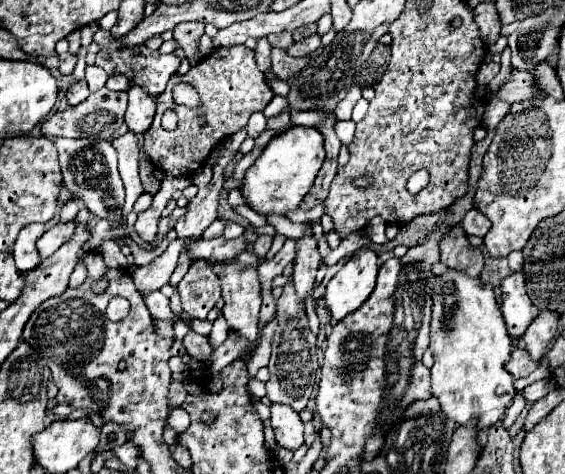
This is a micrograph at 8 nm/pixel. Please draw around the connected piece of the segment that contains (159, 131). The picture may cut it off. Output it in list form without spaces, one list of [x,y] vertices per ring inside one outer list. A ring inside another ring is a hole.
[[[231,46],[231,48],[217,48],[211,56],[203,58],[197,66],[193,66],[185,76],[173,74],[167,90],[157,96],[157,114],[151,128],[143,134],[145,136],[145,152],[151,162],[161,168],[169,176],[193,176],[209,156],[209,152],[229,138],[231,134],[243,130],[247,120],[253,112],[263,112],[265,106],[273,100],[273,92],[265,80],[265,74],[257,68],[255,52],[247,46]],[[179,82],[191,84],[201,100],[203,110],[207,114],[207,126],[201,126],[197,112],[189,106],[179,106],[173,102],[173,86]],[[165,110],[175,110],[179,116],[179,126],[173,132],[161,128],[161,116]]]

